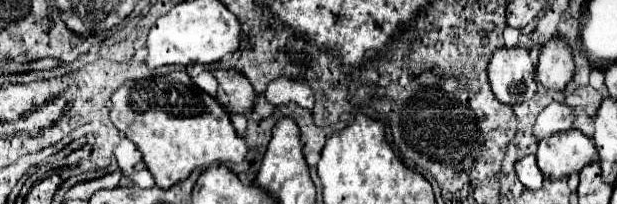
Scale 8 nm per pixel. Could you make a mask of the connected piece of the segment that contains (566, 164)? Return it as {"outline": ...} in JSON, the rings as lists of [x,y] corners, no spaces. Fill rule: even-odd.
{"outline":[[[568,129],[540,141],[536,159],[546,177],[558,179],[580,173],[586,165],[596,163],[598,151],[590,137],[582,135],[578,129]]]}

